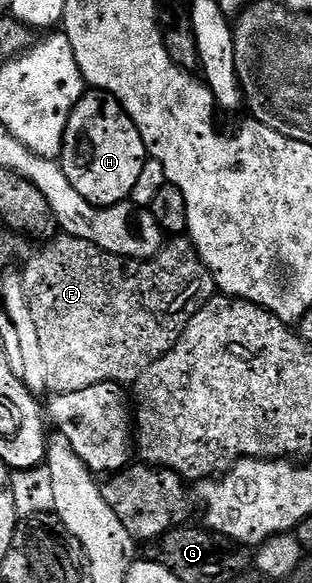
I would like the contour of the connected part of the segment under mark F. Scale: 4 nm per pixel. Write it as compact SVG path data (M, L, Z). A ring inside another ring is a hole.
M61 234L58 240L53 240L42 252L37 252L28 257L29 265L23 268L25 290L29 293L29 305L35 314L35 326L39 326L39 346L43 350L43 362L47 362L49 384L58 388L58 393L78 392L87 390L87 386L96 384L118 383L122 386L132 385L151 367L159 358L163 358L177 344L177 339L191 322L191 318L204 304L209 303L215 295L213 275L209 273L207 265L201 261L197 247L188 238L177 238L174 244L166 243L155 258L148 260L135 260L127 256L116 256L103 250L98 244L84 240L72 234Z

